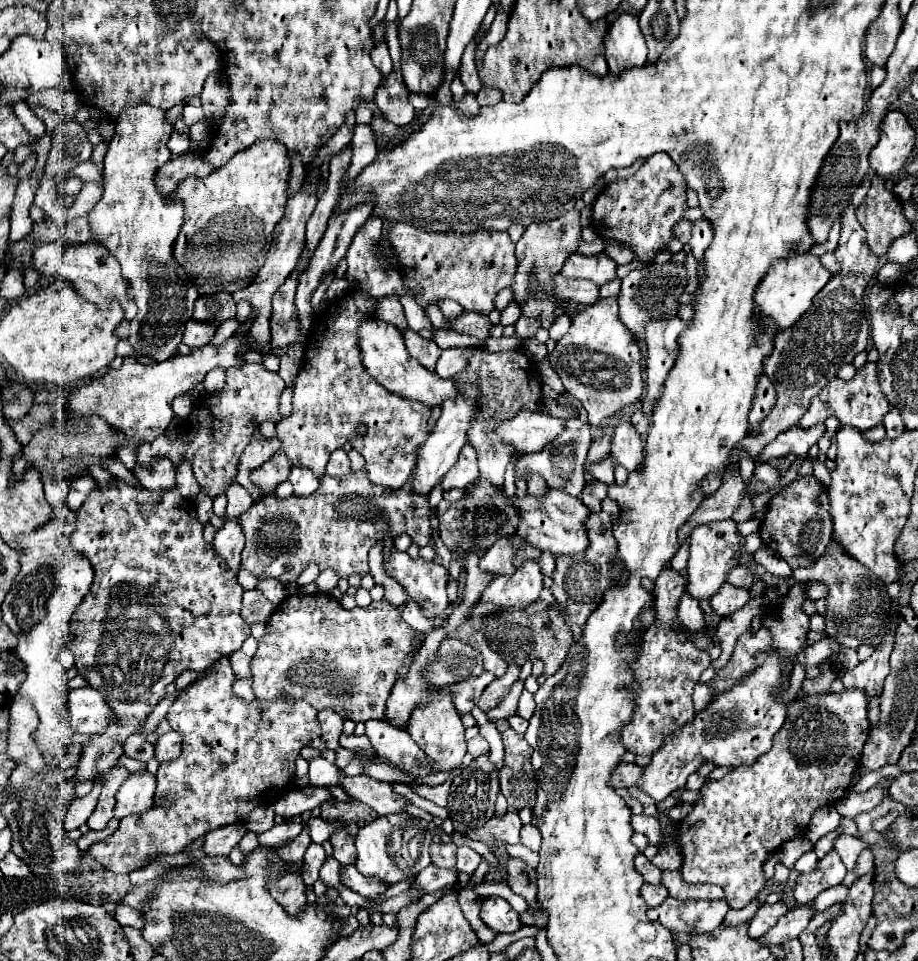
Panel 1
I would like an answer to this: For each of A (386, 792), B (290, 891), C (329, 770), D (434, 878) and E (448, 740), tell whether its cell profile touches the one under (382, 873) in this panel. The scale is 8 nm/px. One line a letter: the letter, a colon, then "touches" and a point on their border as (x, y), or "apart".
A: touches (391, 813)
B: apart
C: apart
D: touches (423, 869)
E: apart

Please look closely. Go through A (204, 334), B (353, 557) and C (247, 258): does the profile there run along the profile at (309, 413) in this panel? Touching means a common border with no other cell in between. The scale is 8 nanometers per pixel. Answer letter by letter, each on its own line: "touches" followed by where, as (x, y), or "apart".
A: apart
B: touches (381, 484)
C: apart

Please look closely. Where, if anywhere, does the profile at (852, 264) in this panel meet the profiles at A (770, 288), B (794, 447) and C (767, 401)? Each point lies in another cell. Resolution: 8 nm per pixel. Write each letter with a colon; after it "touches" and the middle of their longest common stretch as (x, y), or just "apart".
A: touches (809, 307)
B: touches (773, 439)
C: touches (775, 397)

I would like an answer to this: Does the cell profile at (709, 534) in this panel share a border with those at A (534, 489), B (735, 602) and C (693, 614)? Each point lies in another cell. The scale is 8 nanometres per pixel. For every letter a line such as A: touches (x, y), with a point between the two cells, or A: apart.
A: apart
B: touches (717, 591)
C: touches (692, 597)

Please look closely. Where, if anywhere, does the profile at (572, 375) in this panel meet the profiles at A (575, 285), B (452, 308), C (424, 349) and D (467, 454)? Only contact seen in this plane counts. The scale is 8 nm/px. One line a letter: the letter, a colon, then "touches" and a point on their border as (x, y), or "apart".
A: touches (588, 304)
B: apart
C: apart
D: apart

